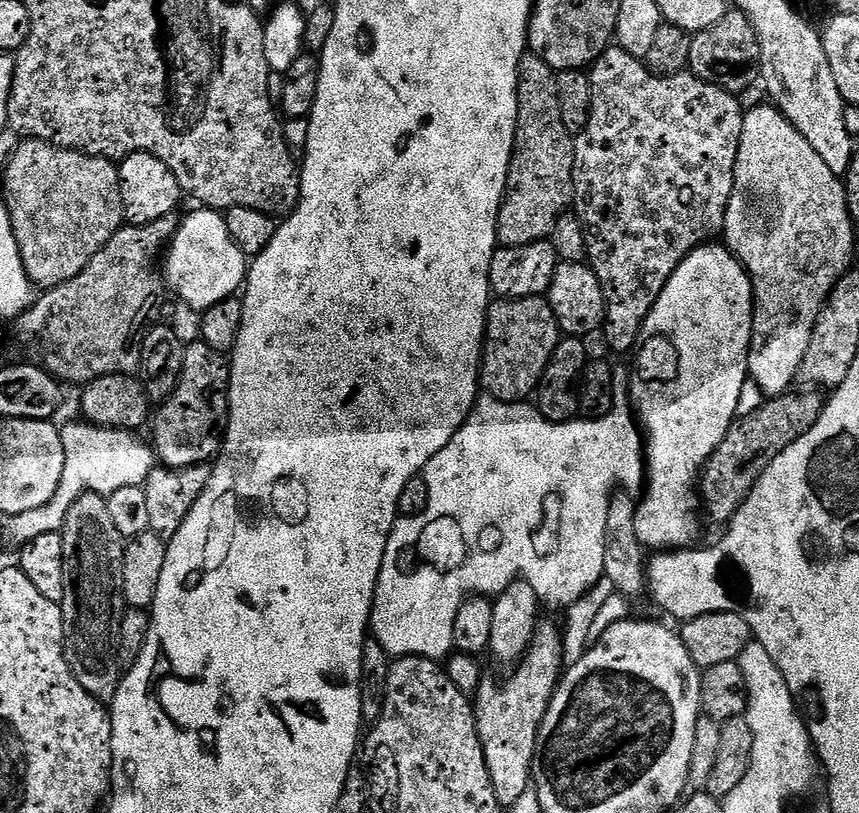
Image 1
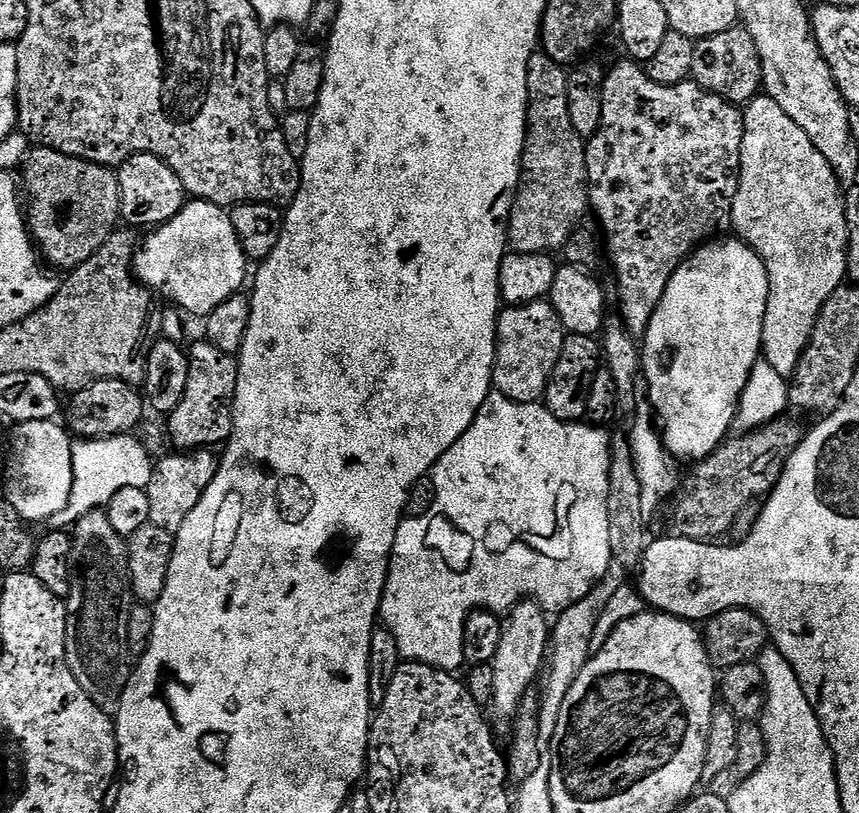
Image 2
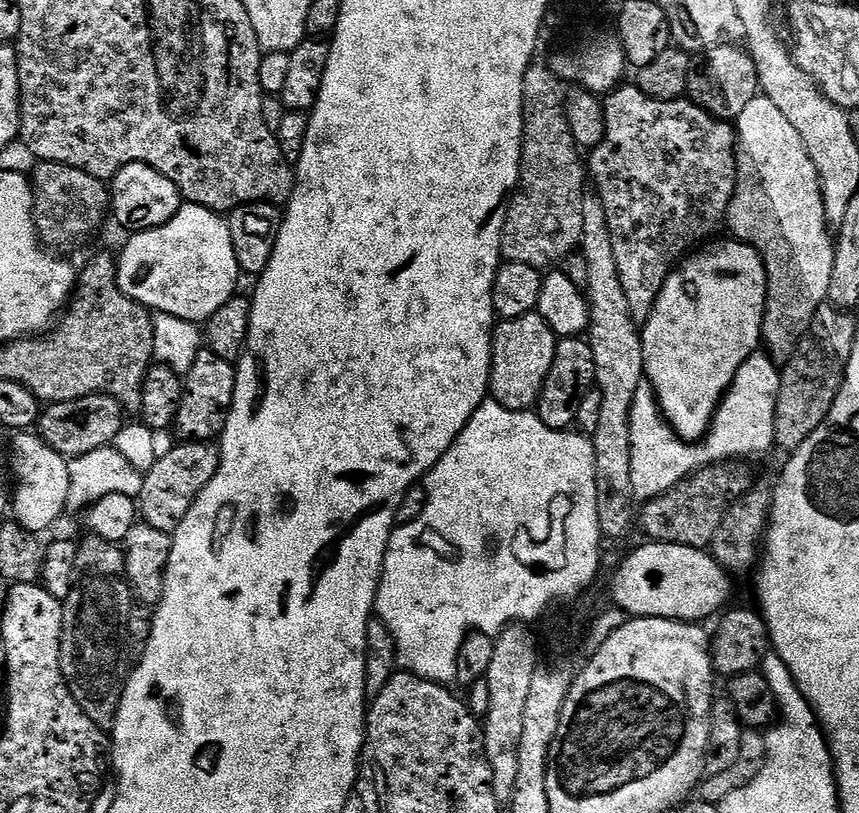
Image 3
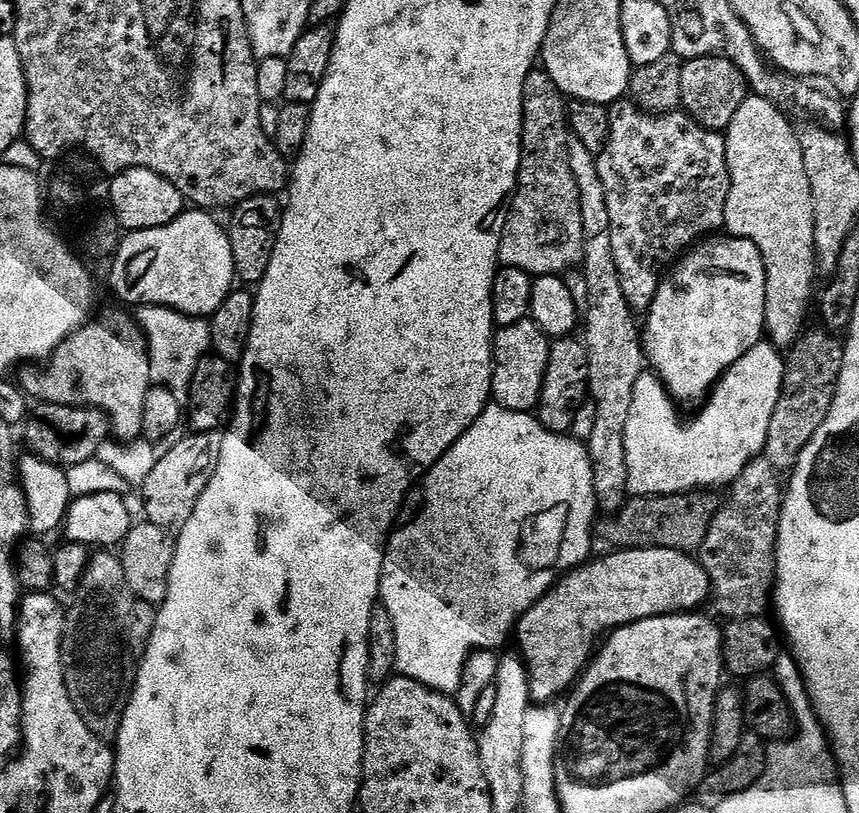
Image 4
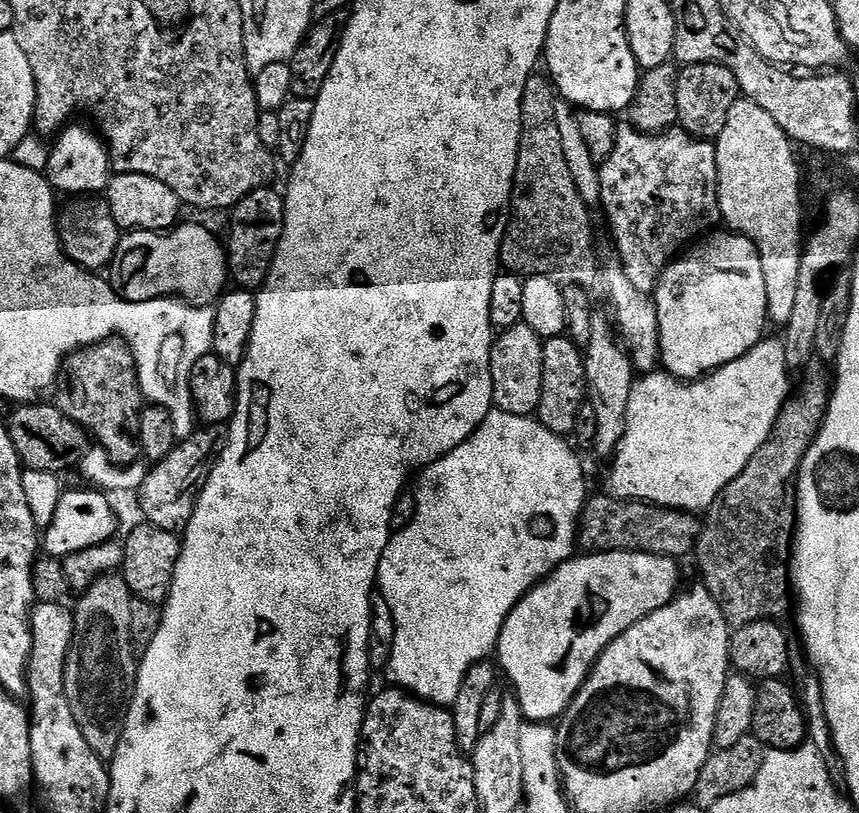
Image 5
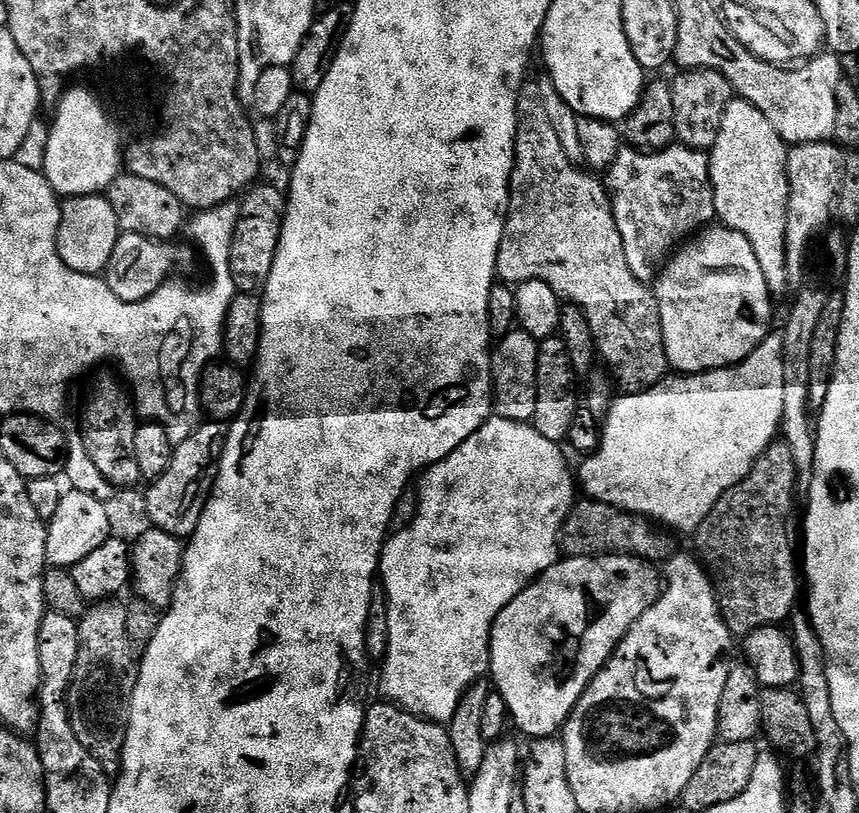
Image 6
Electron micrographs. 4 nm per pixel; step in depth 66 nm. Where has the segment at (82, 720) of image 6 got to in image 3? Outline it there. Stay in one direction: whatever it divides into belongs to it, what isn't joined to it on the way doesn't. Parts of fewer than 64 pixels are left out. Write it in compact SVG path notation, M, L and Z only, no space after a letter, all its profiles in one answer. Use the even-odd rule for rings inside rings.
M91 534L85 535L85 540L82 539L76 545L76 557L74 558L74 578L72 579L72 592L69 596L62 601L64 606L64 625L62 626L62 642L60 643L60 665L62 666L62 674L64 675L64 680L68 683L68 687L72 689L72 693L74 694L74 698L78 702L78 706L82 706L82 710L86 714L86 718L90 718L90 722L94 722L99 728L103 728L105 730L111 729L112 725L116 722L116 715L118 714L118 710L120 709L120 699L122 698L122 694L124 693L124 684L128 681L130 675L130 663L128 664L128 652L124 649L124 644L120 641L120 631L123 630L124 627L128 624L128 615L132 612L132 599L134 599L134 593L132 590L132 585L128 583L128 577L124 574L124 549L120 544L111 544L108 540L103 540L100 536L93 536Z

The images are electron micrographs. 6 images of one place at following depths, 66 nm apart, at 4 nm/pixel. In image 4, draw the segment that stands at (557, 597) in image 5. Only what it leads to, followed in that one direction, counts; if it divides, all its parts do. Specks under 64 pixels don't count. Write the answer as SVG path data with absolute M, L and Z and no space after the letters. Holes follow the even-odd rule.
M625 548L609 553L609 556L604 556L601 560L585 562L580 567L573 568L567 576L560 577L556 585L516 623L514 644L516 640L517 646L520 647L518 652L528 671L528 685L533 701L552 702L555 701L555 696L563 697L587 669L598 641L605 634L651 616L695 612L701 607L699 604L704 599L709 599L712 584L695 555L661 548Z

